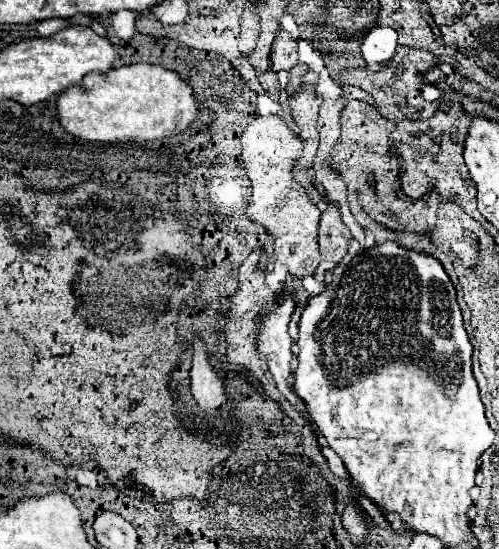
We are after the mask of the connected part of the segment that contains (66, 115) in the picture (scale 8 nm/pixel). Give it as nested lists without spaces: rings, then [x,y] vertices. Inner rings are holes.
[[[152,64],[120,66],[108,76],[85,76],[81,87],[73,86],[58,96],[56,110],[66,132],[90,142],[166,138],[184,132],[196,120],[192,88],[176,72]]]

